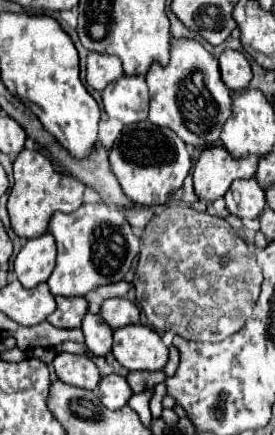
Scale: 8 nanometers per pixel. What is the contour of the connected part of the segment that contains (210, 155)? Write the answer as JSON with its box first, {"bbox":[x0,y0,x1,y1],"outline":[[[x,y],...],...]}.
{"bbox":[193,145,257,201],"outline":[[[223,145],[203,149],[193,171],[195,195],[203,201],[223,197],[235,179],[251,179],[255,175],[257,161],[253,155],[235,159]]]}

